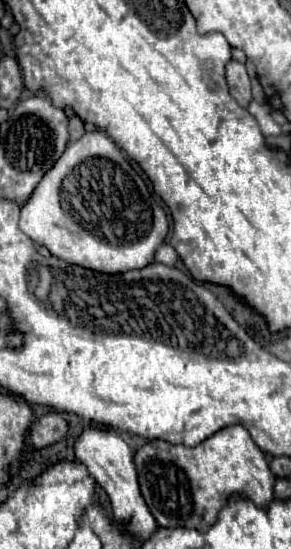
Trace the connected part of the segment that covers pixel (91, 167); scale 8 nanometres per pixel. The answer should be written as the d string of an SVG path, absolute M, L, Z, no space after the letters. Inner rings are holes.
M94 130L70 144L36 184L20 210L18 228L68 264L120 274L154 262L154 254L168 234L168 218L112 138Z

